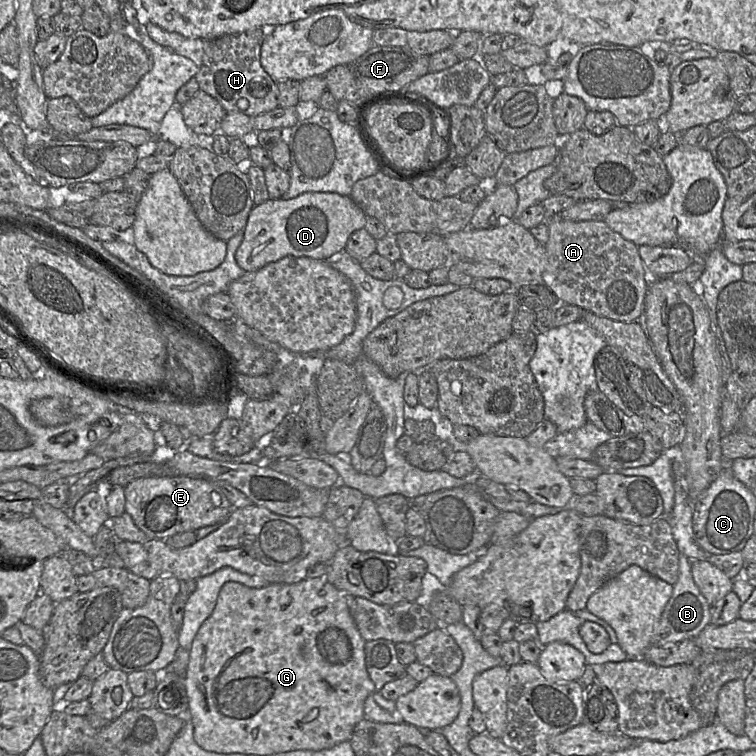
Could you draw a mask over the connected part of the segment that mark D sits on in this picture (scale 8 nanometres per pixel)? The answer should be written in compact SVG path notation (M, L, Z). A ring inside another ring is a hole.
M305 192L289 200L269 199L254 205L244 236L235 252L237 264L246 272L256 271L285 256L327 261L344 252L349 236L365 227L367 215L351 199L332 192Z

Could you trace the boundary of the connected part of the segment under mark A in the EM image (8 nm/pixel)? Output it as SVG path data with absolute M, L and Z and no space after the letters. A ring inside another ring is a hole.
M549 215L545 221L549 227L549 239L545 243L547 266L541 282L560 300L560 303L576 305L596 316L624 323L632 323L644 312L644 300L650 276L639 255L638 246L613 231L604 221L572 221L560 215Z

